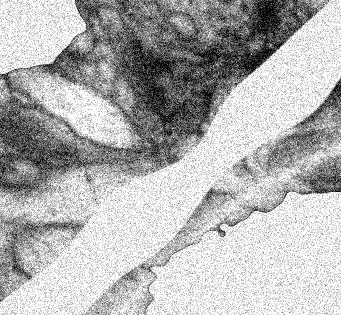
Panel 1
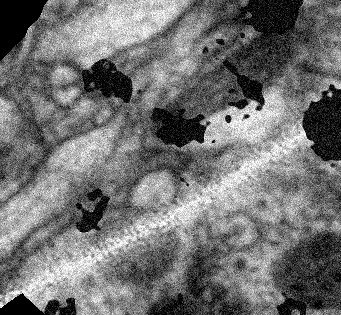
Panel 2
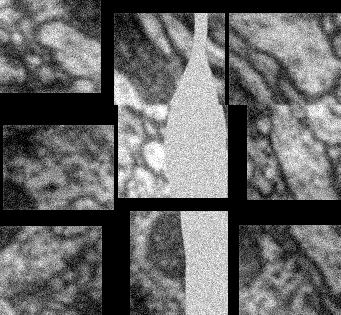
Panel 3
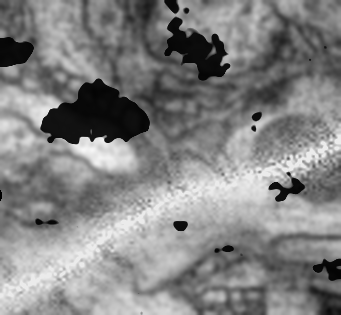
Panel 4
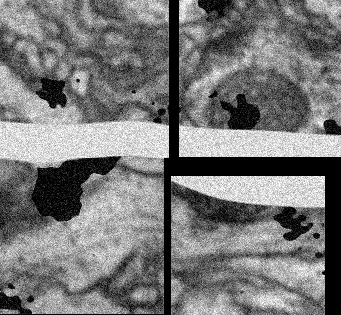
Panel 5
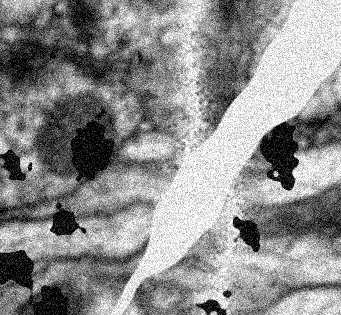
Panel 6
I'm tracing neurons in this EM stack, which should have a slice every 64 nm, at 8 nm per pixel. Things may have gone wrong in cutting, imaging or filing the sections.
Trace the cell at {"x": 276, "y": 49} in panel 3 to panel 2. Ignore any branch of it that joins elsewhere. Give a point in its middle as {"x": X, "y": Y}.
{"x": 147, "y": 2}

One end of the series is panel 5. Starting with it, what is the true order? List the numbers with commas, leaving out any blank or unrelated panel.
5, 4, 1, 6, 2, 3

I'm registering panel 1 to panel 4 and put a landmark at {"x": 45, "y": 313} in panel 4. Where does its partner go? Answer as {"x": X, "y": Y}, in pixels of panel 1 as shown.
{"x": 0, "y": 281}

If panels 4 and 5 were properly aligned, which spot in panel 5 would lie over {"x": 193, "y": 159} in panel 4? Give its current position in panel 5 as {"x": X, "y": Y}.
{"x": 141, "y": 110}

